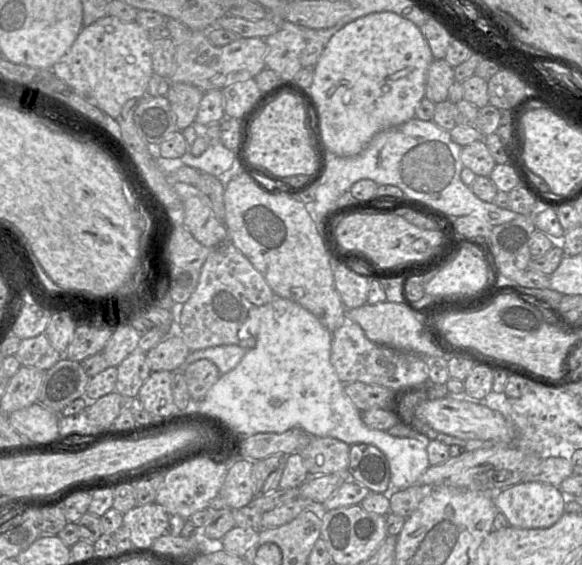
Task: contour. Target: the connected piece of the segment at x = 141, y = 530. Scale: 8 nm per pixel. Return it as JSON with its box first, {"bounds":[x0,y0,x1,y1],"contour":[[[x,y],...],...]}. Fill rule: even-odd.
{"bounds":[123,502,170,549],"contour":[[[156,502],[135,506],[123,515],[123,526],[130,531],[132,549],[152,549],[153,542],[167,531],[170,515]]]}

